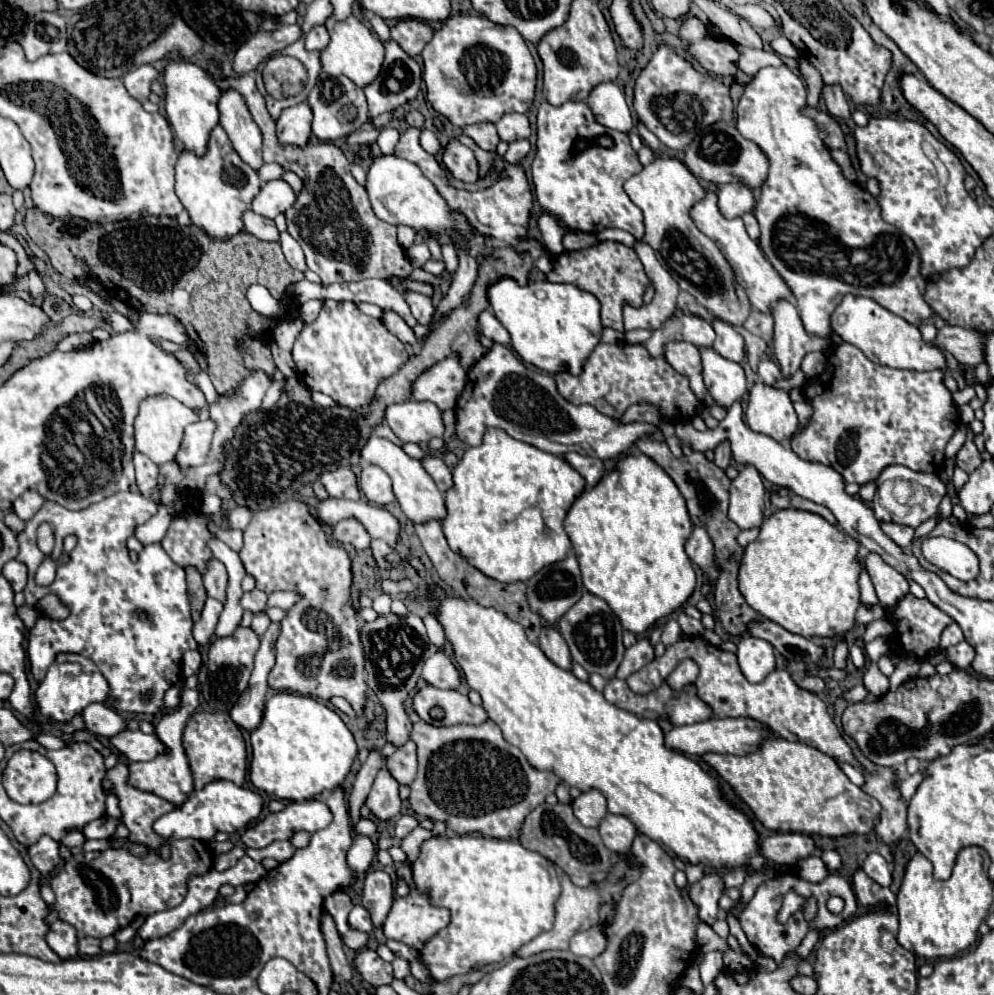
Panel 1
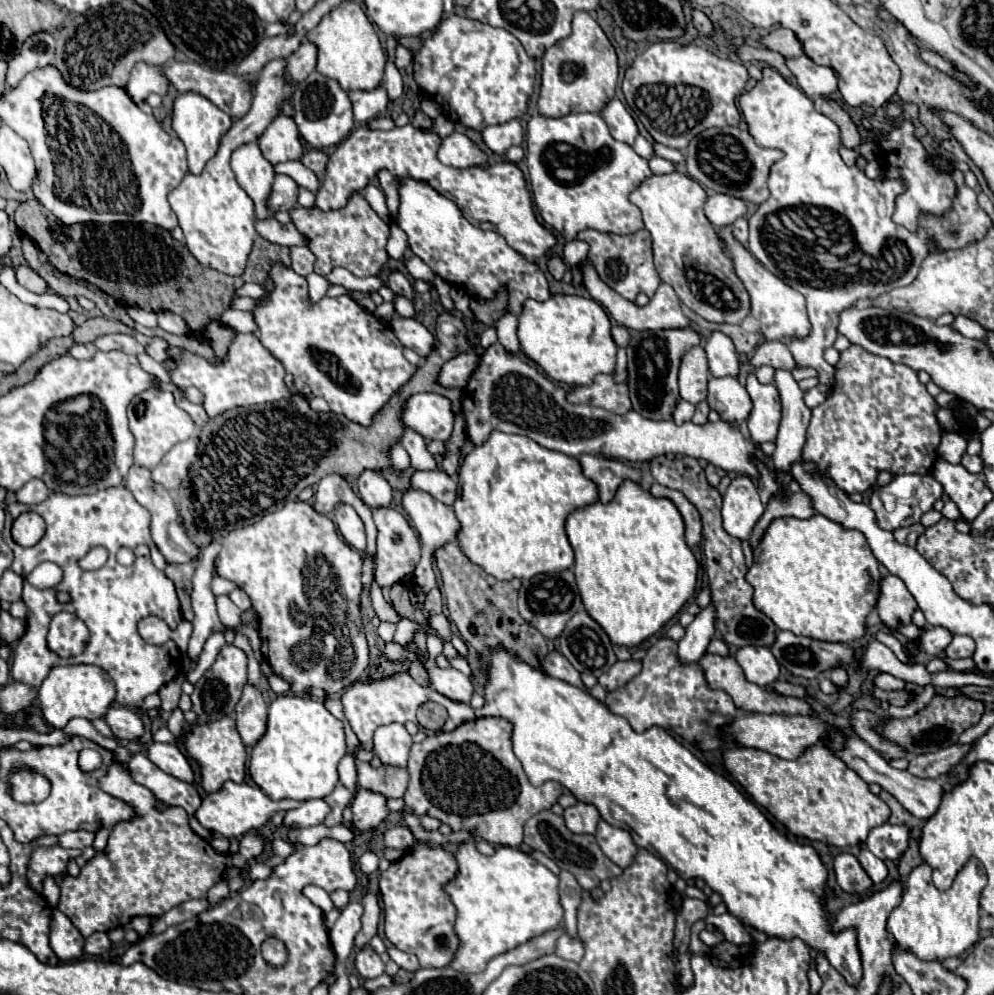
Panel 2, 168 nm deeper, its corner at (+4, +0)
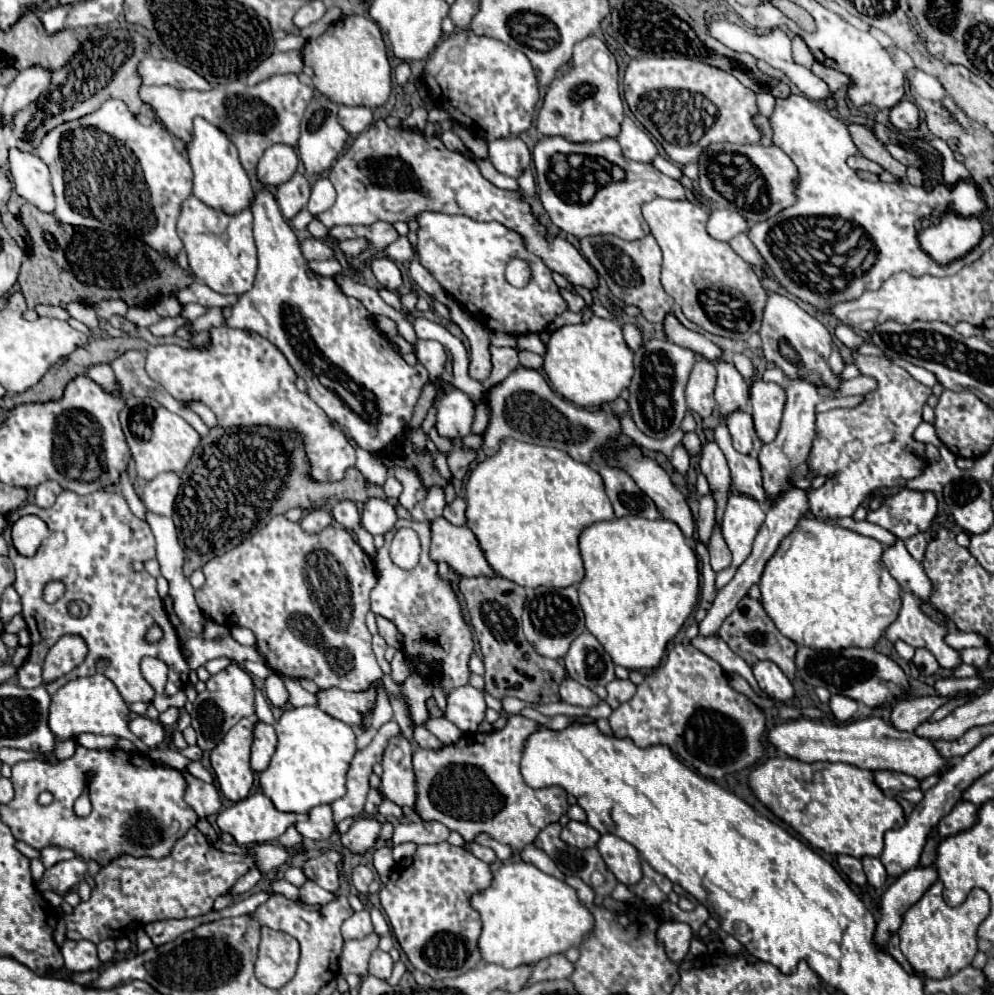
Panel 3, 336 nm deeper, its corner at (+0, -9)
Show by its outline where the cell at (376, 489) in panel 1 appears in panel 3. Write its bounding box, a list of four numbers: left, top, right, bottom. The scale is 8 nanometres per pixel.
[361,499,397,535]

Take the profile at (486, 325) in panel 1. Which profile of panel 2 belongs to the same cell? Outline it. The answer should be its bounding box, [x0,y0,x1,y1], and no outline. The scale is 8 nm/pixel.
[495,312,519,352]

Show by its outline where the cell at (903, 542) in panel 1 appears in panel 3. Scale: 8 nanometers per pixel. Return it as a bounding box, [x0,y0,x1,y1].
[905,531,931,561]

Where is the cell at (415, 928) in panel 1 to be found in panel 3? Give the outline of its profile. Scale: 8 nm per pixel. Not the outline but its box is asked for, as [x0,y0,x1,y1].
[379,841,493,979]

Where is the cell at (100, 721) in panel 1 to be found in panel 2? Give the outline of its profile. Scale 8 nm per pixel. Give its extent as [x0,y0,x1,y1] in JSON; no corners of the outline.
[103,706,143,740]

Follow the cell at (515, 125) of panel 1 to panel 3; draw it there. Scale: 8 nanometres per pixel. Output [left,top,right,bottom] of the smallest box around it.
[489,137,531,179]

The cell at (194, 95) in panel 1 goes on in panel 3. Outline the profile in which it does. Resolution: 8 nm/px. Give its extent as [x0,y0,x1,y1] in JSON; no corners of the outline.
[187,119,255,215]

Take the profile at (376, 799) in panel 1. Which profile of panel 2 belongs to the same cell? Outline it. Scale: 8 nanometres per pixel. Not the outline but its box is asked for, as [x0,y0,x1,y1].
[351,788,389,832]

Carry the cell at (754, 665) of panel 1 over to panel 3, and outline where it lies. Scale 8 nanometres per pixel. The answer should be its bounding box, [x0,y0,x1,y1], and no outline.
[753,661,795,703]

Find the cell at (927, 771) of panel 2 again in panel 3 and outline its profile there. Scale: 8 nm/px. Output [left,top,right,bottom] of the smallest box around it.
[873,771,919,791]

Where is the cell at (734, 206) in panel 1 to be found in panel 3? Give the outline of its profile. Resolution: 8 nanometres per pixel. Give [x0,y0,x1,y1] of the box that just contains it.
[707,209,747,241]

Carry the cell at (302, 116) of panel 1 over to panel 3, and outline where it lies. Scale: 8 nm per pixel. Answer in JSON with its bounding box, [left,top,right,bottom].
[257,145,299,187]

